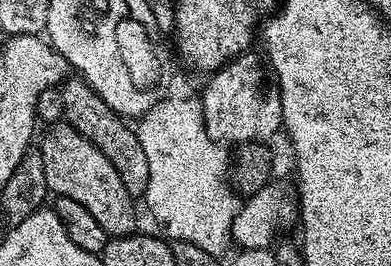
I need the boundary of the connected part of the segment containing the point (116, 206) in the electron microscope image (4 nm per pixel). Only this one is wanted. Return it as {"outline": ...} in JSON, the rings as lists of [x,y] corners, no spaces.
{"outline":[[[65,122],[50,125],[46,129],[47,133],[43,136],[43,145],[38,145],[37,151],[41,158],[44,159],[45,182],[48,189],[55,196],[64,196],[73,198],[73,202],[78,202],[80,206],[85,206],[89,214],[93,214],[95,221],[107,231],[108,237],[129,236],[136,231],[135,228],[135,204],[136,201],[125,190],[121,178],[117,175],[117,170],[73,126]]]}

